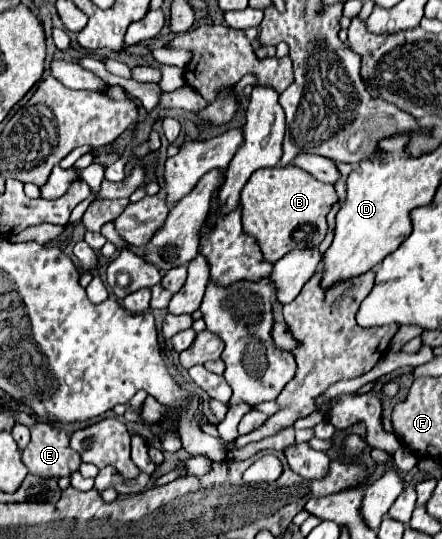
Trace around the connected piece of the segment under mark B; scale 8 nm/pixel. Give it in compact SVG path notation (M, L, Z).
M274 166L274 168L260 168L250 176L248 184L242 190L240 202L244 206L242 210L244 232L258 240L264 258L274 264L294 248L318 248L318 244L326 238L326 232L328 232L326 216L330 208L338 202L338 196L334 192L334 184L318 182L312 174L296 166Z

